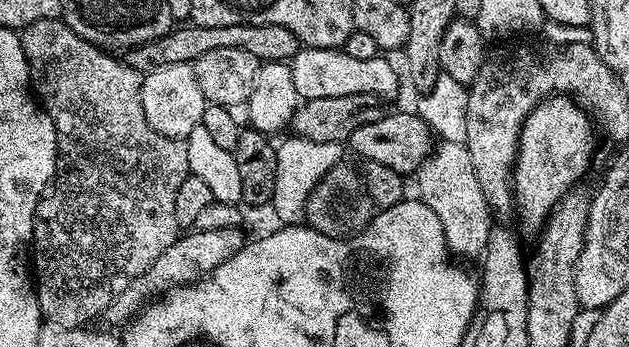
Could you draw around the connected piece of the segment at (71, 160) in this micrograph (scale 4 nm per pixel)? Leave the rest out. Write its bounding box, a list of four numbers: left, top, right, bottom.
[19,17,190,329]

